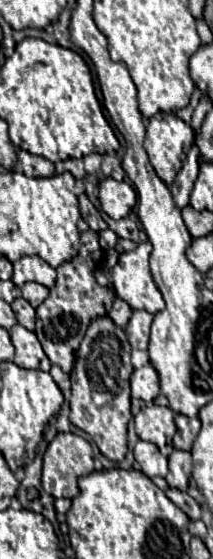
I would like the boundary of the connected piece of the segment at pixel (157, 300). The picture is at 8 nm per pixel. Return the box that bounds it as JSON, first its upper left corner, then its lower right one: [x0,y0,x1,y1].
[113,243,163,313]

